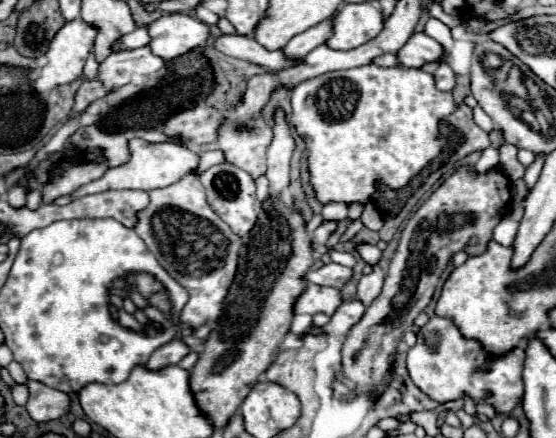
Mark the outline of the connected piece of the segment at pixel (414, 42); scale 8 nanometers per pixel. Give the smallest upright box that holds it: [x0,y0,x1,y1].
[397,32,443,68]

